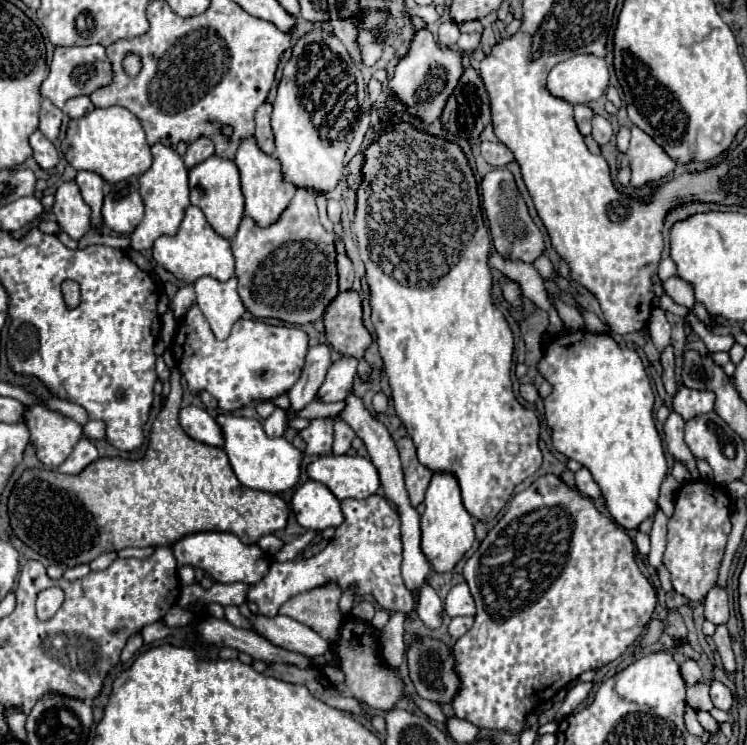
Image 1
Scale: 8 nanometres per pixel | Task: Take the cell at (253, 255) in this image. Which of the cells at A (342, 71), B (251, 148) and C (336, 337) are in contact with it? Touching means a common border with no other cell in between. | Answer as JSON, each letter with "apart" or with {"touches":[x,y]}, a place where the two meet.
{"A":{"touches":[305,187]},"B":{"touches":[277,217]},"C":{"touches":[329,303]}}

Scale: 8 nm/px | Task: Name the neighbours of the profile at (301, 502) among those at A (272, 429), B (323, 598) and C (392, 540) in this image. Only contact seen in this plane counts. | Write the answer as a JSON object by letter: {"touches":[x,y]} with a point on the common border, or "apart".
{"A":"apart","B":"apart","C":{"touches":[342,513]}}

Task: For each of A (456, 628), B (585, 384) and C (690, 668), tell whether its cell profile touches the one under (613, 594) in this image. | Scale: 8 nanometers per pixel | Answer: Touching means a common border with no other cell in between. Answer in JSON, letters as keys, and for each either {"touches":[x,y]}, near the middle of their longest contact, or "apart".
{"A":{"touches":[466,632]},"B":{"touches":[615,521]},"C":"apart"}

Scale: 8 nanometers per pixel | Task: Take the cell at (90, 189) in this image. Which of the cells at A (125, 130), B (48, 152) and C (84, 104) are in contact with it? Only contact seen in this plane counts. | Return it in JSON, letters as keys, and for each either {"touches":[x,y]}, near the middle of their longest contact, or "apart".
{"A":{"touches":[94,173]},"B":"apart","C":"apart"}

